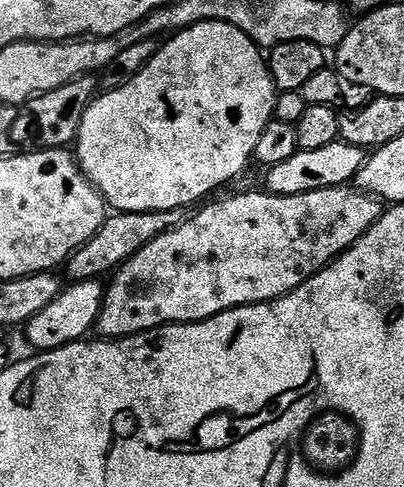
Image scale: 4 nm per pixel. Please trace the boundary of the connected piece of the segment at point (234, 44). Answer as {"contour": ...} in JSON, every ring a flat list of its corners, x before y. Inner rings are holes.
{"contour":[[205,20,199,24,193,24,191,28,185,28,183,32,175,32,159,47,158,53,132,78,132,82,124,82,111,92,103,91,88,106,84,114,84,122,80,122,80,134,76,141,76,159,82,173,96,186,96,190,106,200,107,205,114,212,155,212,156,210,176,210,177,208,189,209,190,204,197,205,207,198,213,197,217,188,225,186,229,180,234,180,254,160,256,142,260,142,260,134,264,134,264,126,275,119,274,104,278,100,278,87,274,85,274,79,270,73,270,65,263,49,258,47,244,30,232,26,228,22,219,20]]}

